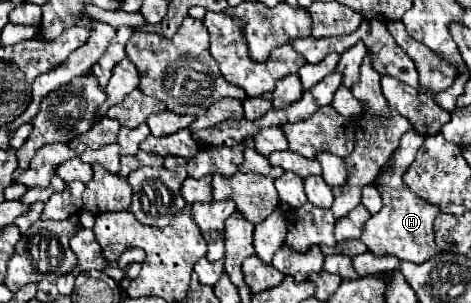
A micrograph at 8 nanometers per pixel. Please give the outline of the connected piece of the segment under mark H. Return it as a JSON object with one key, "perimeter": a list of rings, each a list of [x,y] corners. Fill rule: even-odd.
{"perimeter":[[[409,130],[403,134],[401,142],[399,142],[399,150],[395,152],[395,168],[381,172],[379,178],[375,180],[375,186],[383,198],[383,208],[369,218],[367,226],[363,228],[363,238],[361,242],[369,248],[369,252],[385,256],[397,256],[399,260],[407,260],[413,264],[423,264],[427,262],[427,258],[433,258],[439,250],[435,246],[435,230],[433,230],[433,222],[439,216],[439,208],[419,196],[415,196],[409,186],[403,182],[403,172],[405,172],[405,164],[401,160],[413,160],[415,152],[421,148],[423,144],[423,136],[415,134],[415,130]]]}

